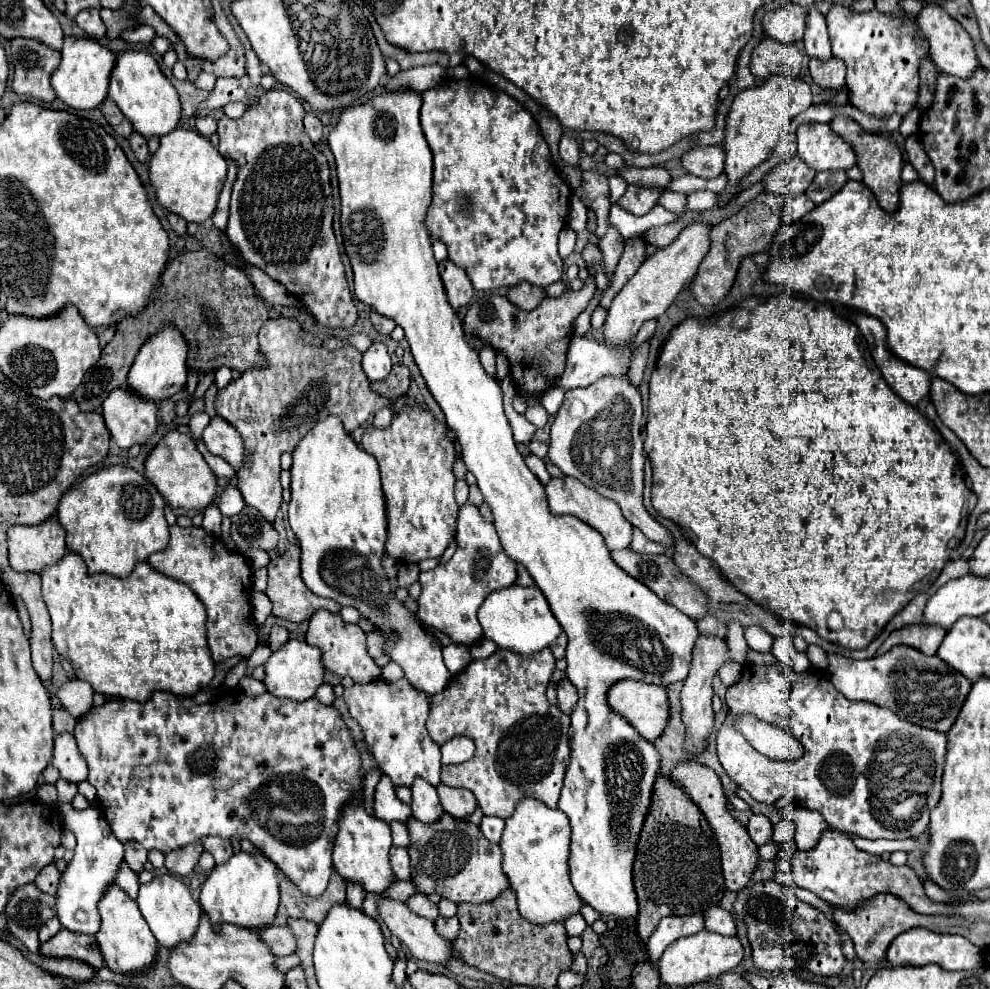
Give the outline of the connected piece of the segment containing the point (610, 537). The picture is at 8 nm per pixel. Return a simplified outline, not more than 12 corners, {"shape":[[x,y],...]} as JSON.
{"shape":[[553,478],[553,514],[573,514],[601,532],[609,550],[631,544],[633,526],[593,488]]}

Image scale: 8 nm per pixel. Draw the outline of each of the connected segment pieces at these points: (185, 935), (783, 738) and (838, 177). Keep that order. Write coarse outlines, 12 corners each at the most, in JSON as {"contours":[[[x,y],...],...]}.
{"contours":[[[175,876],[141,884],[137,904],[163,948],[195,936],[199,902]],[[743,716],[739,730],[757,752],[793,760],[803,754],[797,740]],[[845,170],[819,172],[805,192],[813,204],[829,200],[847,182]]]}

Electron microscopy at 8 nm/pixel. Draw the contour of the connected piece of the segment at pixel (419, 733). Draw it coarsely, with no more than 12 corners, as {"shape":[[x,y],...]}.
{"shape":[[377,680],[345,688],[395,788],[439,786],[425,692]]}

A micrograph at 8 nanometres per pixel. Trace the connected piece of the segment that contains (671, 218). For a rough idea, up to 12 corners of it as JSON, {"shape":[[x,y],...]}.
{"shape":[[655,206],[643,216],[645,230],[659,224],[677,222],[683,214]]}

